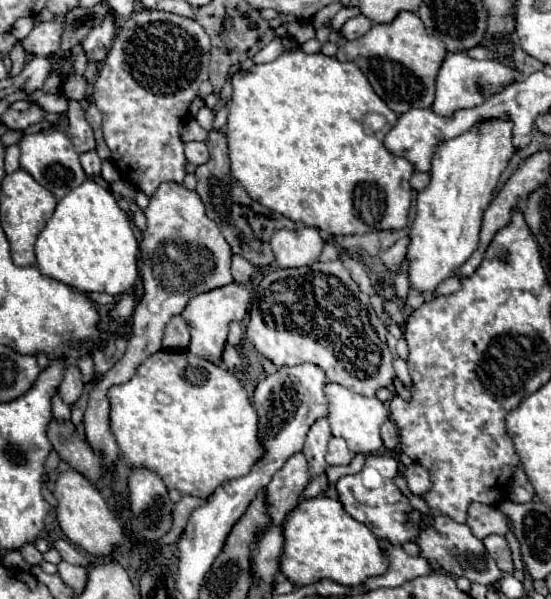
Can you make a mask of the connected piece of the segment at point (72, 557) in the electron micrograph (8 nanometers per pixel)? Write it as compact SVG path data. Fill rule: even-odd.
M56 539L54 543L52 543L52 547L60 553L60 557L64 559L64 561L68 561L68 563L80 563L80 565L88 565L90 561L88 561L88 557L84 555L84 553L80 553L80 551L76 551L76 547L70 543L70 541L66 541L66 539Z

